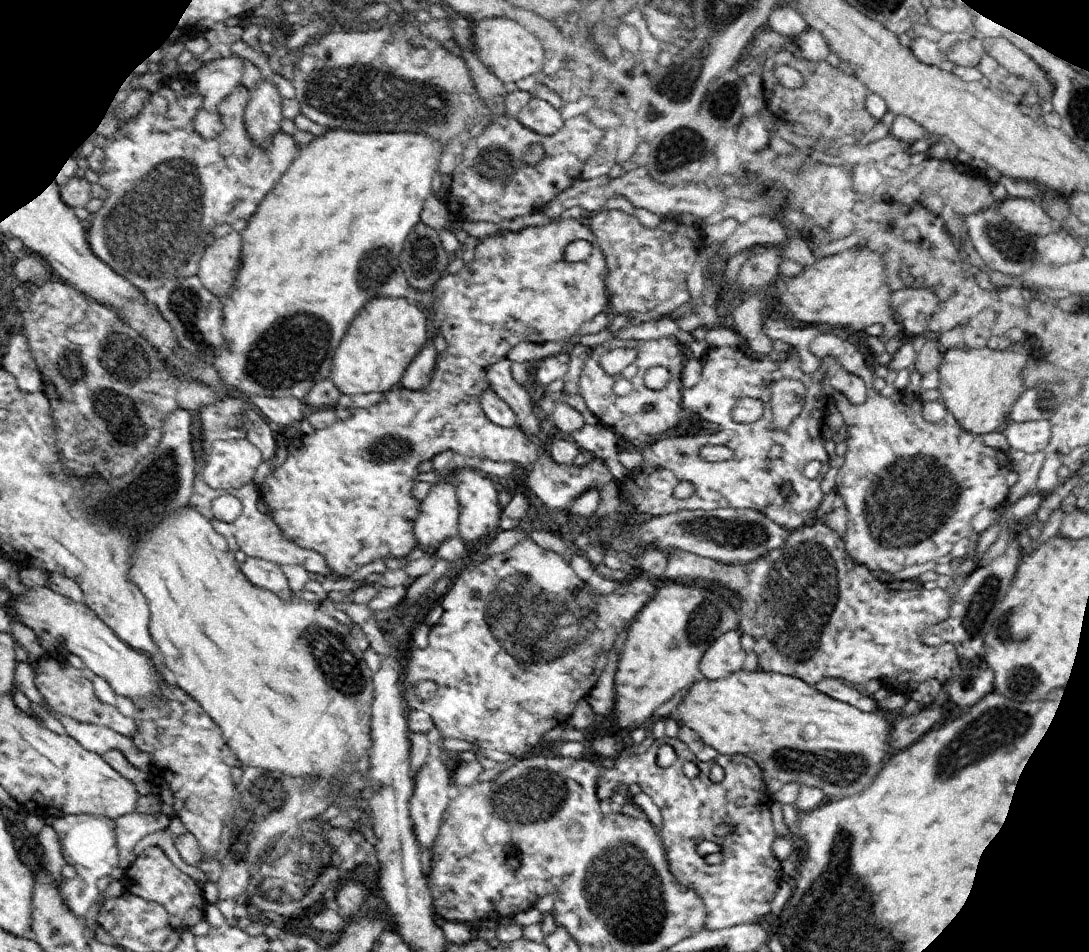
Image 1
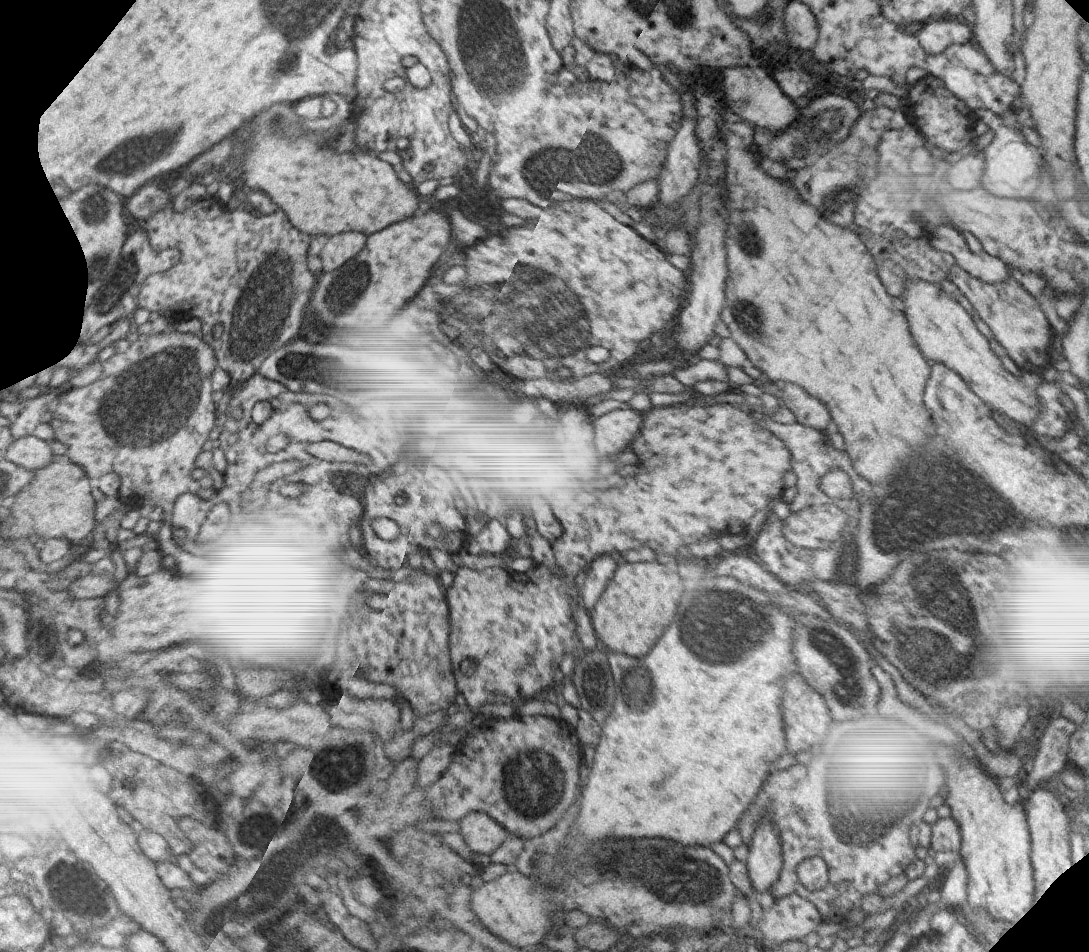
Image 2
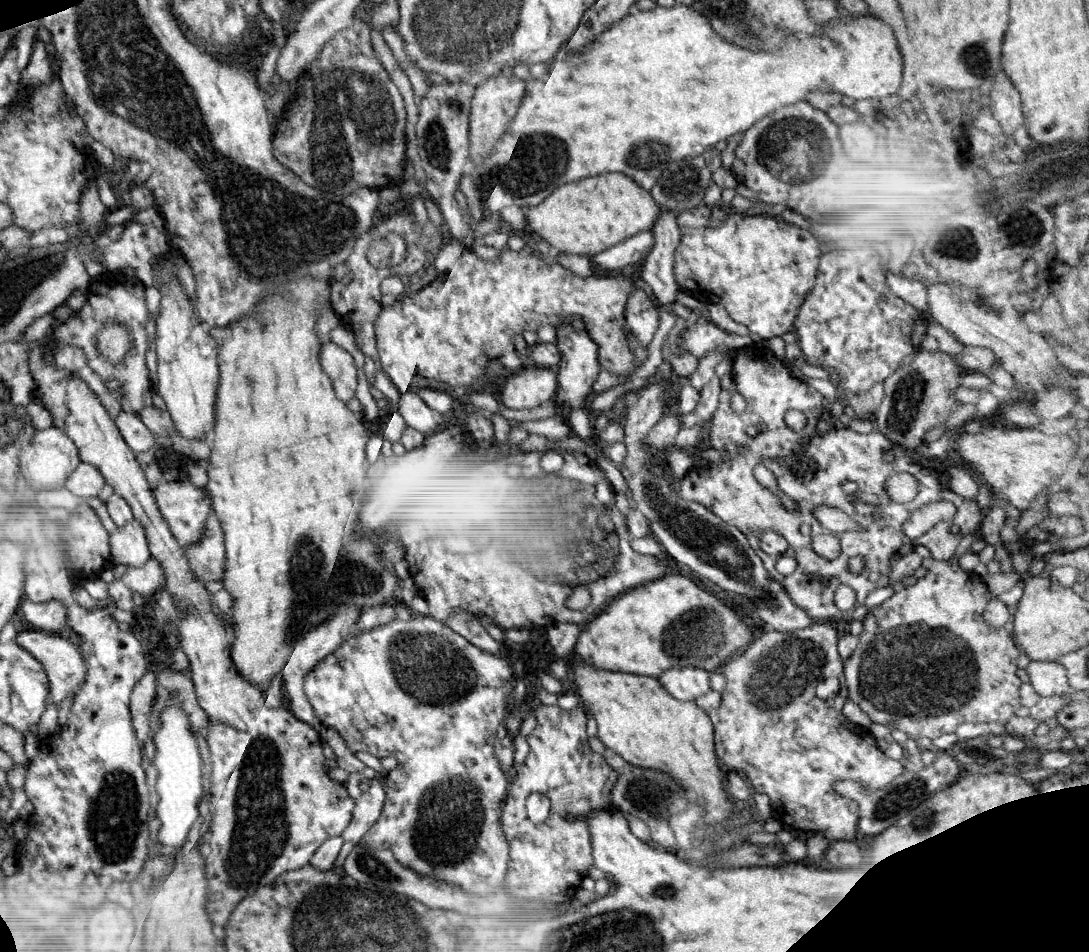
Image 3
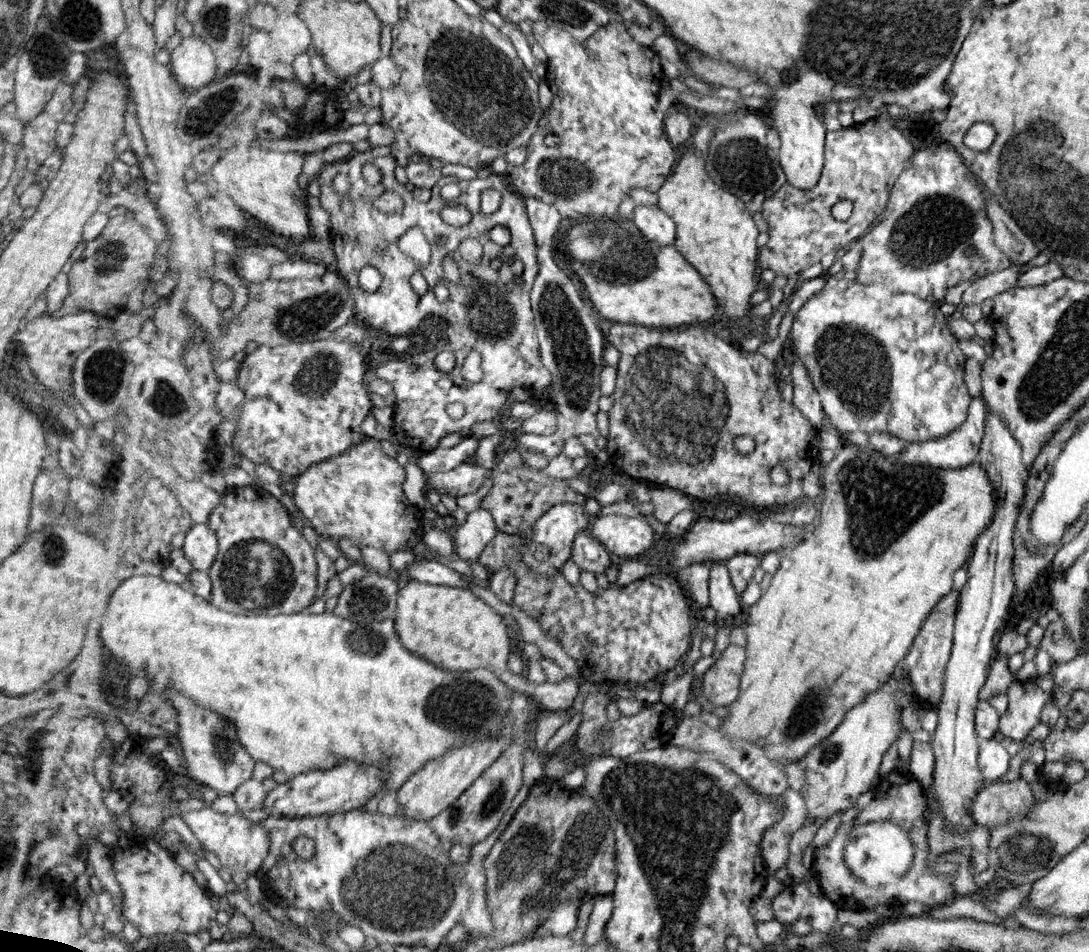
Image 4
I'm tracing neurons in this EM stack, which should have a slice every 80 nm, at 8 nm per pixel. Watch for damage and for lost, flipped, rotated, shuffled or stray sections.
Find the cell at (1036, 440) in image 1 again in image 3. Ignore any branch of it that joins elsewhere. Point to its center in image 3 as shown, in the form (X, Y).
(1049, 678)

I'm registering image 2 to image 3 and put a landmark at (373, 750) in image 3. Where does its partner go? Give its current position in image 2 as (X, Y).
(582, 87)

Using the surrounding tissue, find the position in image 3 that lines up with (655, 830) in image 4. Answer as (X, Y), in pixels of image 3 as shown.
(278, 214)

